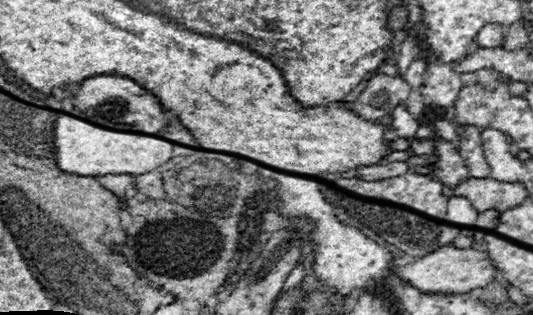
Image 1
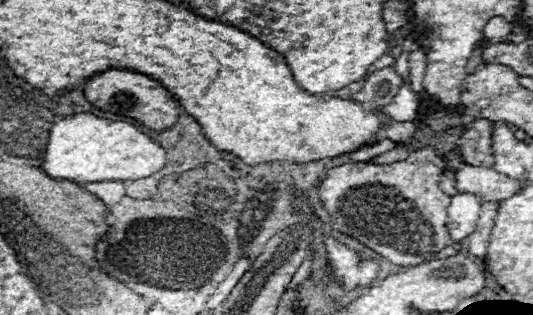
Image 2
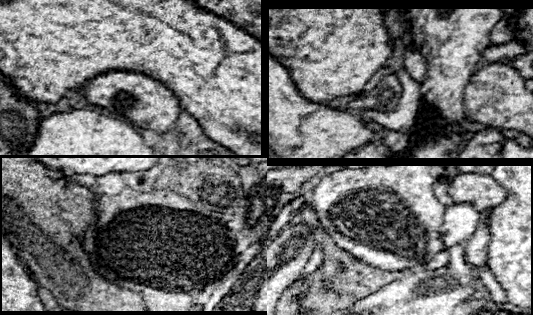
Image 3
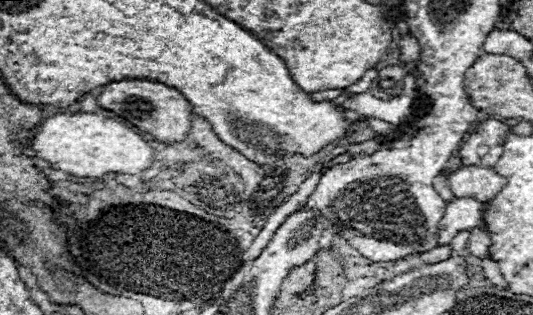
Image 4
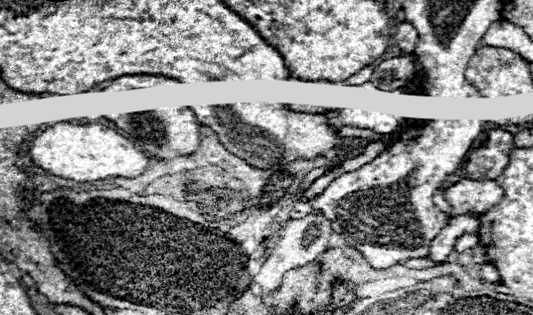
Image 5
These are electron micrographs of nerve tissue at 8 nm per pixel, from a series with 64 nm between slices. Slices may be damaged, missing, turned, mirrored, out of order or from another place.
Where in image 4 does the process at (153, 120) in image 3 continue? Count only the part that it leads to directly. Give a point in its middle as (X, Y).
(165, 113)

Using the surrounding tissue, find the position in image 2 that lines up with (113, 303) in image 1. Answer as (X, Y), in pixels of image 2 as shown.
(111, 308)

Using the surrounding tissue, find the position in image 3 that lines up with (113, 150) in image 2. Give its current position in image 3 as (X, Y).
(107, 147)

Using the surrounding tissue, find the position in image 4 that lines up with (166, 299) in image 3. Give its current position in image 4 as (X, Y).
(165, 303)

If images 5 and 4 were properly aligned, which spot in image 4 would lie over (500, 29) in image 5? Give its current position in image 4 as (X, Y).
(501, 34)

